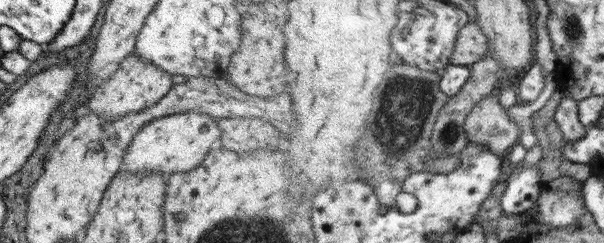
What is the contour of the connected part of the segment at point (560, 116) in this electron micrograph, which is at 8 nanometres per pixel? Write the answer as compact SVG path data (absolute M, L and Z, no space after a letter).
M568 95L562 98L556 109L554 119L563 132L565 145L573 145L573 141L587 135L587 128L580 123L579 111L579 99Z

